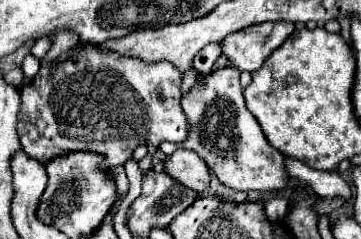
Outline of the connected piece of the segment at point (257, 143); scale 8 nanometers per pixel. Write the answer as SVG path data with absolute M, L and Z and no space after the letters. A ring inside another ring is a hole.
M223 67L205 79L205 87L193 87L189 95L181 99L183 111L189 119L189 139L185 143L161 143L159 149L171 155L175 149L185 147L195 151L205 159L209 169L219 177L219 181L237 191L265 191L281 193L287 185L287 171L283 165L283 155L269 145L257 119L245 105L243 89L239 85L239 71L235 67ZM209 111L219 111L219 119L209 115Z

